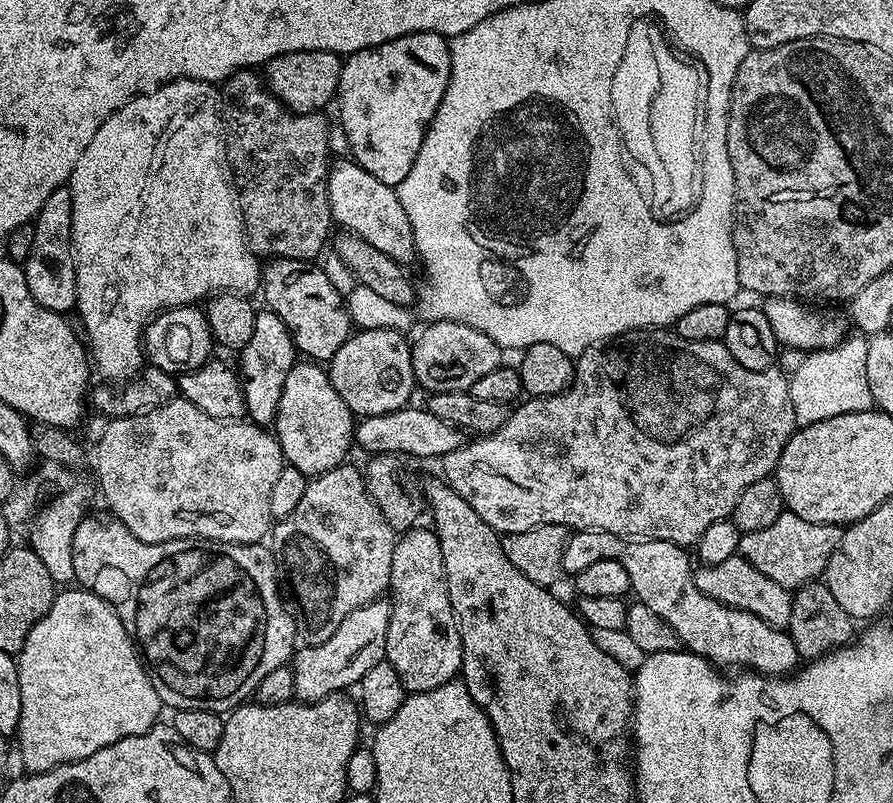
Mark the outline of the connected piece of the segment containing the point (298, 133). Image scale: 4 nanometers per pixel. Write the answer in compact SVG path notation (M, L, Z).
M256 70L236 72L219 85L220 118L222 121L222 144L226 149L226 164L230 169L230 180L234 185L236 202L240 206L240 215L244 218L244 237L248 239L248 248L260 258L290 258L291 260L306 260L309 262L317 259L316 255L324 248L328 240L328 231L334 228L330 202L328 201L328 169L330 167L330 153L327 146L327 128L329 121L323 120L320 112L301 112L299 114L291 108L284 107L280 99L268 91L261 73Z

